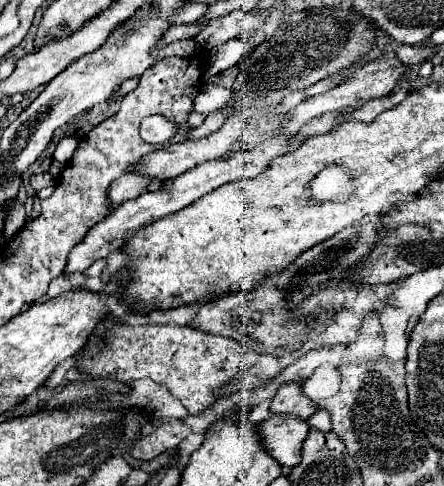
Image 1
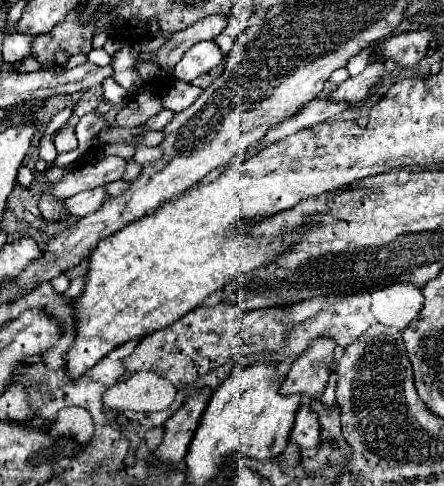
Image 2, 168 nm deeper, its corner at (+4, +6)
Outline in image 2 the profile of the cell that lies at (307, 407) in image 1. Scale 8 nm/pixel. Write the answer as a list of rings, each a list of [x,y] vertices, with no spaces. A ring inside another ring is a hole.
[[[317,338],[311,342],[309,350],[301,354],[287,372],[287,378],[279,386],[279,394],[299,394],[315,400],[323,394],[329,370],[327,362],[331,360],[335,342],[329,338]]]

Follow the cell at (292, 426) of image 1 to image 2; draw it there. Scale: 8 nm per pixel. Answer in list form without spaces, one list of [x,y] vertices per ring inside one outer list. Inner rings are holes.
[[[303,402],[295,414],[295,424],[289,434],[289,442],[297,444],[301,450],[319,446],[319,422],[311,412],[309,402]]]

